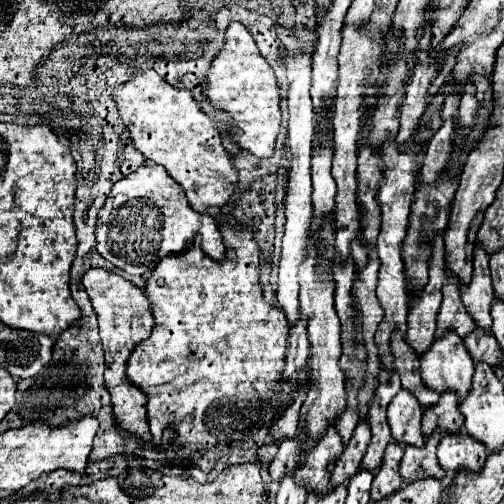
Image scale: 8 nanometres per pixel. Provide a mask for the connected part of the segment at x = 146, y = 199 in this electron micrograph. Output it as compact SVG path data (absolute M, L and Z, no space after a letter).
M155 163L141 165L131 175L119 179L97 219L97 251L115 267L129 275L145 275L157 267L157 261L165 255L179 253L193 235L201 235L201 249L215 261L225 259L225 245L217 221L207 213L195 213L187 203L185 191L167 175L167 171Z

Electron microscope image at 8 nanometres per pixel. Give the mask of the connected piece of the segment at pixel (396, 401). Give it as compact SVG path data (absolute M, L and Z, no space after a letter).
M401 389L387 407L387 421L393 439L397 443L409 443L421 447L425 443L421 431L421 415L423 415L423 407L415 403L413 395L407 395L407 391Z

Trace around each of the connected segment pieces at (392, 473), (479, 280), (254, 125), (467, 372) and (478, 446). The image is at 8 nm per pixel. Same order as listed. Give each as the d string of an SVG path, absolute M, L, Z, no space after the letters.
M395 443L387 445L387 451L383 455L383 463L379 471L375 473L373 485L371 485L371 499L383 499L391 493L395 493L401 487L401 475L399 475L399 461L403 455L403 447L395 447Z
M475 247L473 255L473 275L471 283L461 287L461 301L467 307L469 315L475 319L475 323L489 331L491 329L491 303L495 299L491 273L489 273L489 255L483 251L483 247Z
M239 21L231 23L225 33L225 45L211 63L207 73L207 99L219 109L225 109L233 115L231 137L243 149L257 157L271 157L275 149L275 139L281 127L281 97L279 85L271 65L261 57L255 39L247 27Z
M443 335L443 339L435 339L431 347L421 355L421 379L427 387L433 387L435 391L457 391L459 399L463 399L471 389L471 377L473 377L473 359L467 355L467 347L459 335Z
M465 431L445 433L443 439L439 441L437 457L439 457L439 465L445 471L453 471L461 467L479 471L485 463L487 449L477 439L471 439Z

